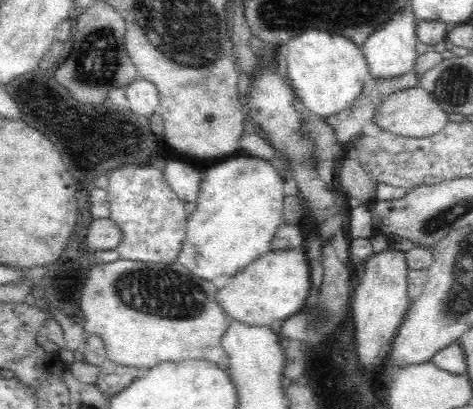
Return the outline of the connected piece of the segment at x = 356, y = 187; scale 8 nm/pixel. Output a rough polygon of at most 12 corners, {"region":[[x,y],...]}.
{"region":[[355,157],[341,161],[336,185],[369,206],[377,182]]}

